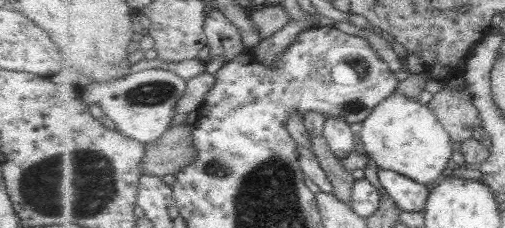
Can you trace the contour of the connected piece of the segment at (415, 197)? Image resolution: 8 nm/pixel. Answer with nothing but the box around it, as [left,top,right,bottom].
[379,169,431,212]

